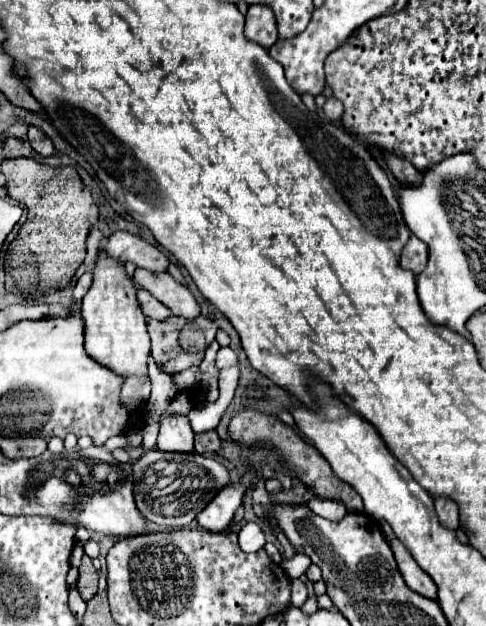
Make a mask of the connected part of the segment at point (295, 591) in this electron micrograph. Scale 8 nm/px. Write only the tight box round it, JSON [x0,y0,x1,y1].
[292,579,308,607]

